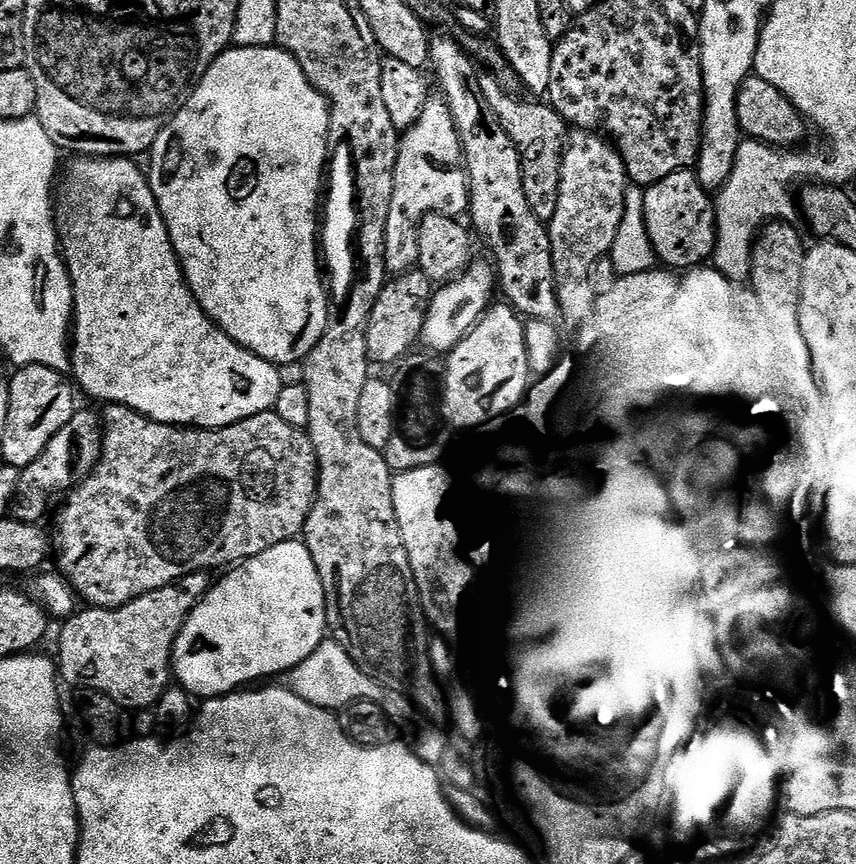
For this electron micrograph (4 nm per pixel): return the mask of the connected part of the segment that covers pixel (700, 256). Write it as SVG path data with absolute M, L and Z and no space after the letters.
M695 171L675 172L662 178L662 182L647 185L644 188L644 221L653 253L661 265L672 270L691 270L713 259L716 206L709 189L703 188Z

